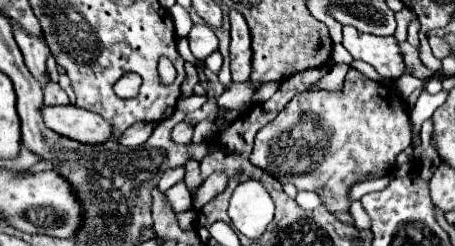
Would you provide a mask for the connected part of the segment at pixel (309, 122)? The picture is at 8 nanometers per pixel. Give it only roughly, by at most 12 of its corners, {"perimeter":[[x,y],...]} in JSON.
{"perimeter":[[350,69],[298,93],[250,163],[318,193],[354,225],[348,191],[392,175],[412,127],[392,87]]}

